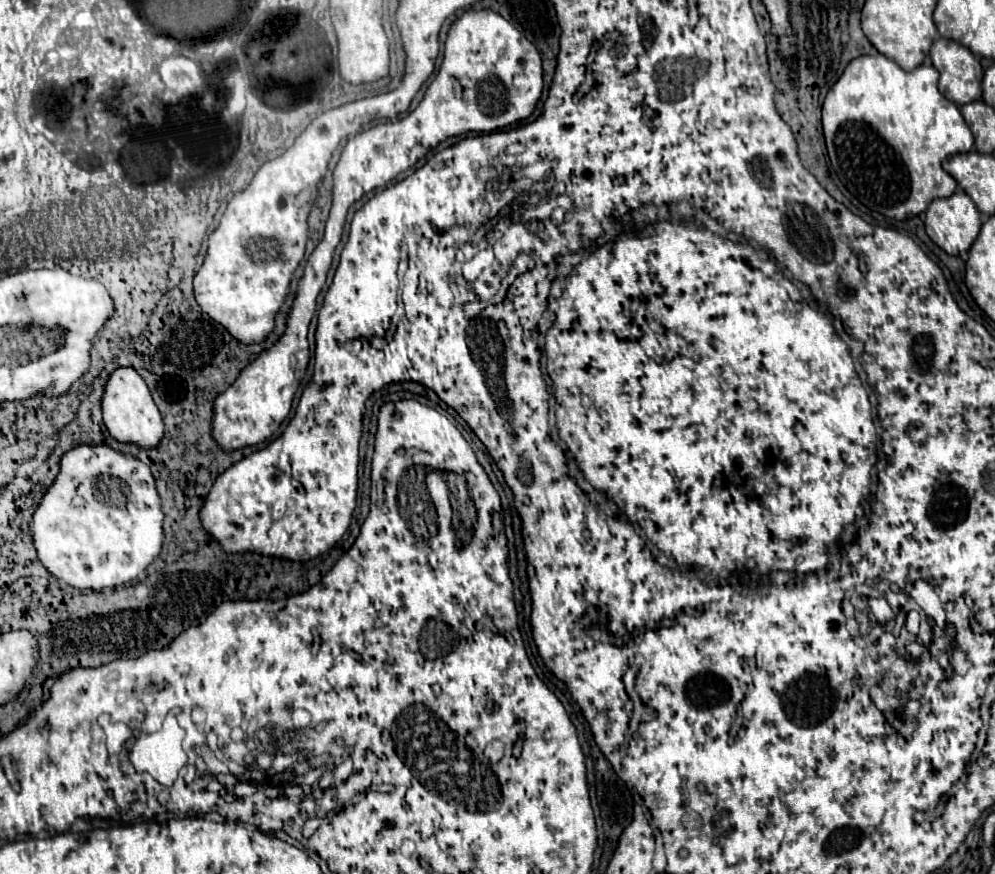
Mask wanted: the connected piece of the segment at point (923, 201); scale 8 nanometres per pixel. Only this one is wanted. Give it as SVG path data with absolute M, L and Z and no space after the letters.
M863 55L847 65L823 101L823 135L833 169L851 195L885 217L909 219L923 213L935 197L953 195L957 181L945 173L941 163L949 155L973 149L973 135L959 107L939 93L937 79L937 69L931 65L921 65L905 73L885 55Z

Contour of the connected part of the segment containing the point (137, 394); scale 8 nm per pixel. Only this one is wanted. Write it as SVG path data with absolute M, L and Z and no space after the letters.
M131 367L117 369L107 381L101 403L103 403L103 423L113 439L117 439L119 443L133 443L145 451L157 449L161 445L161 439L163 439L161 411L157 409L149 393L149 387L145 385L145 381L139 377L135 369Z

